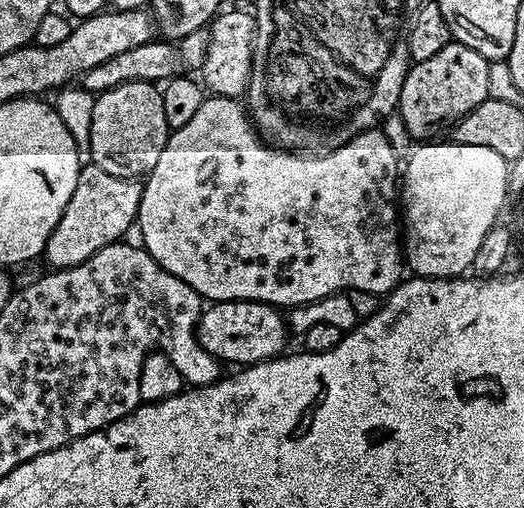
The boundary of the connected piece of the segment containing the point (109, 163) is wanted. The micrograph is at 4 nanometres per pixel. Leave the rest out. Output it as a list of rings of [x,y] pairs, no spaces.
[[[148,80],[127,81],[125,84],[117,85],[113,89],[107,89],[100,93],[95,99],[95,114],[91,114],[91,154],[93,155],[92,163],[98,164],[107,174],[115,174],[115,178],[124,180],[140,181],[149,175],[151,170],[155,170],[155,162],[159,162],[159,154],[163,154],[163,146],[169,140],[171,131],[167,122],[167,114],[163,114],[163,98],[161,97],[162,89],[156,83]]]

